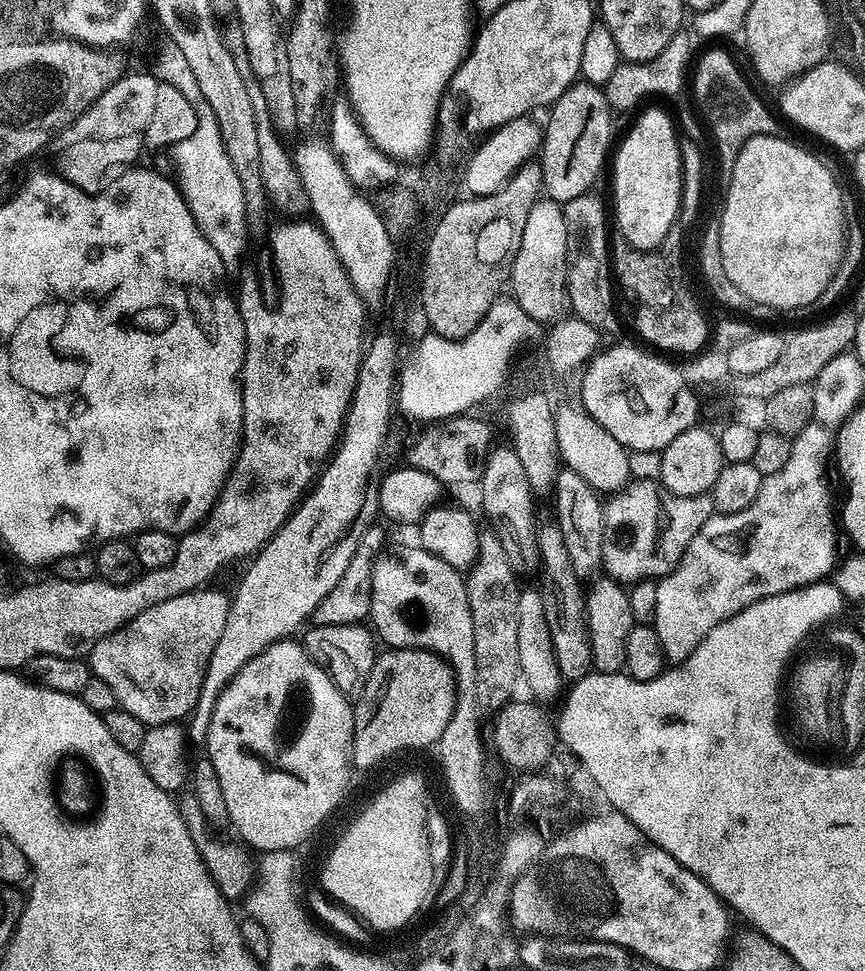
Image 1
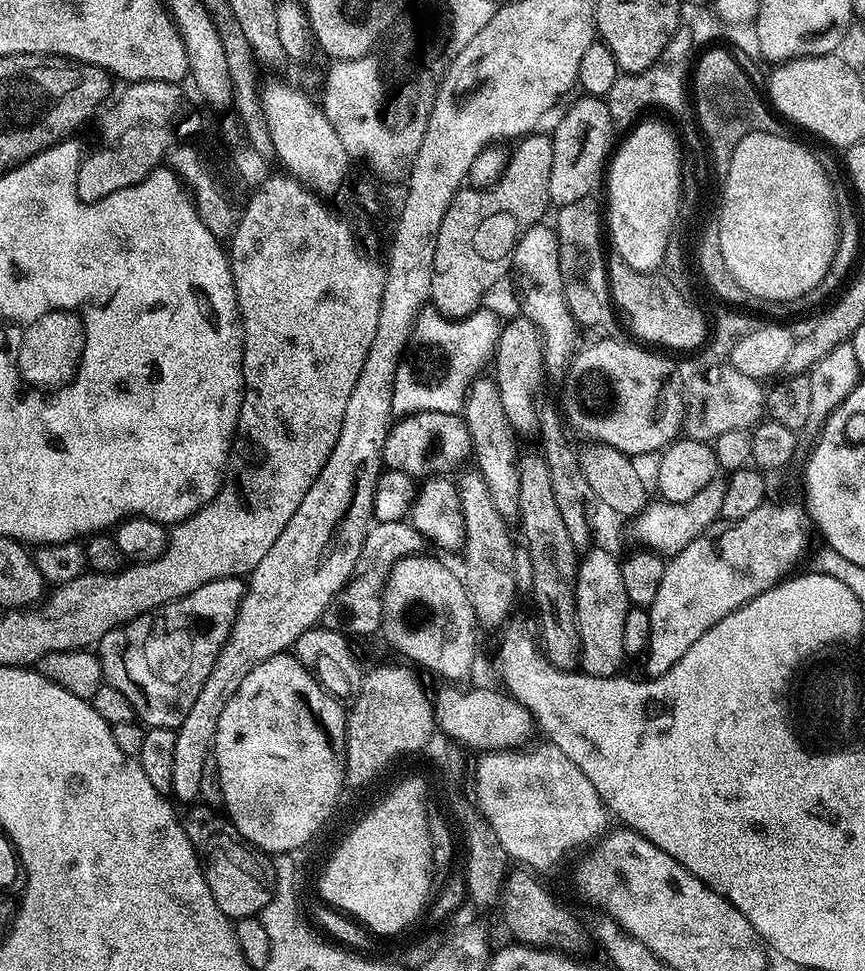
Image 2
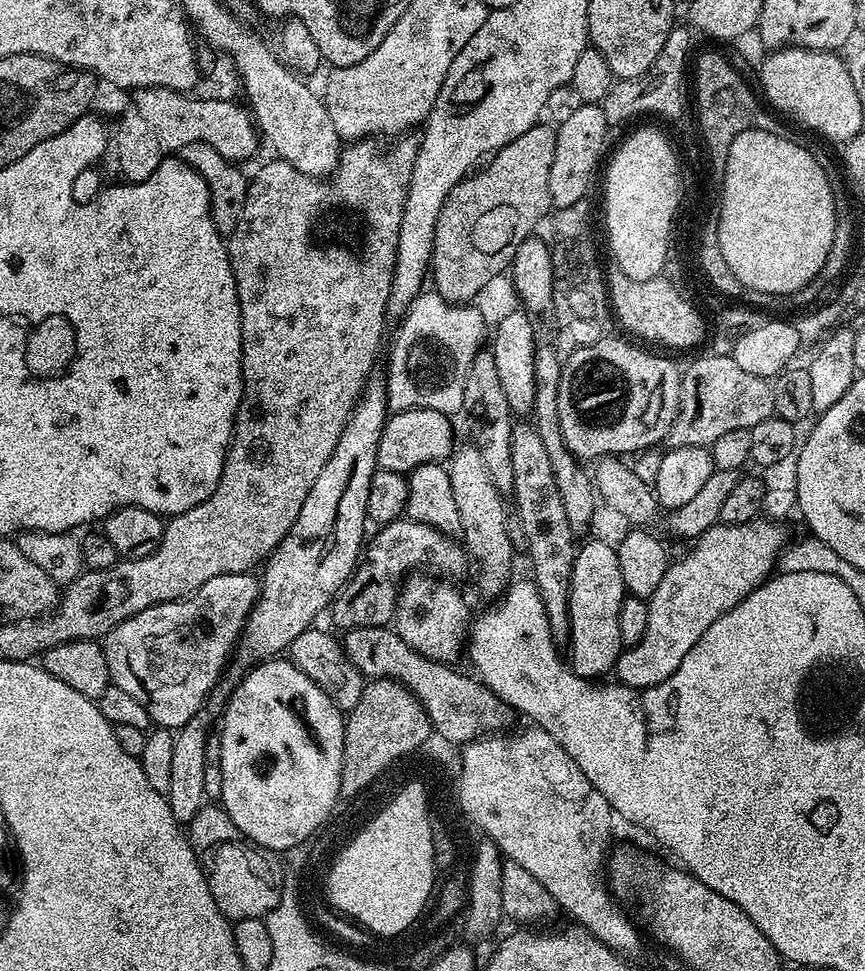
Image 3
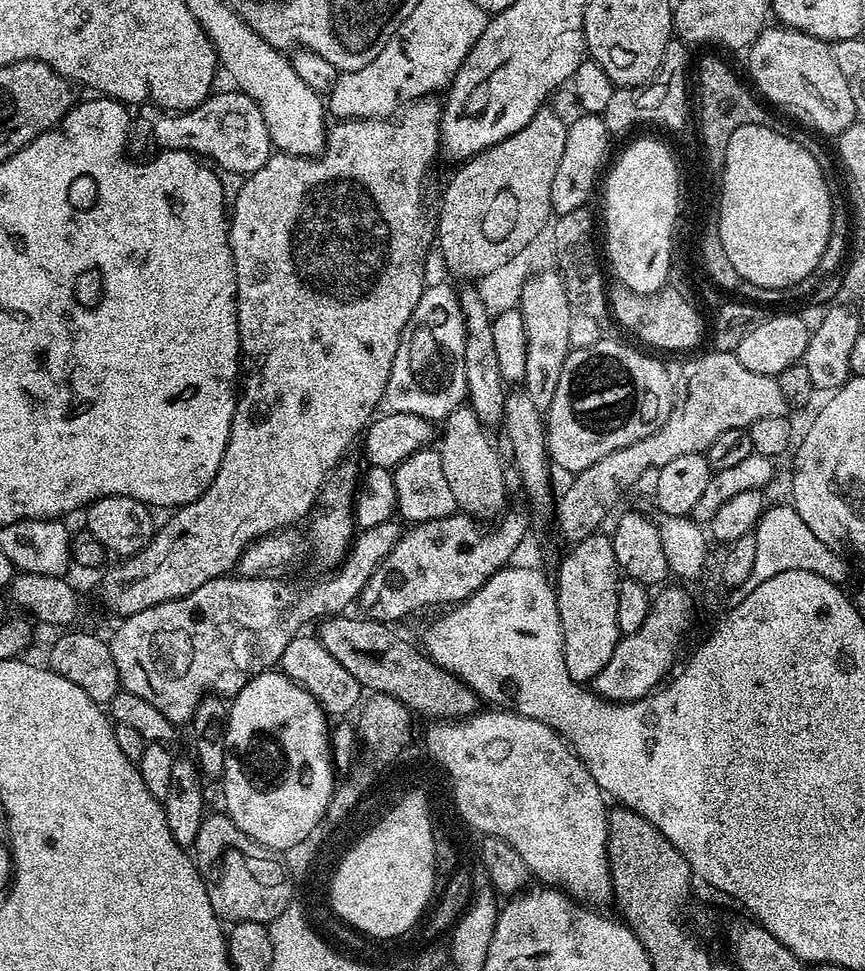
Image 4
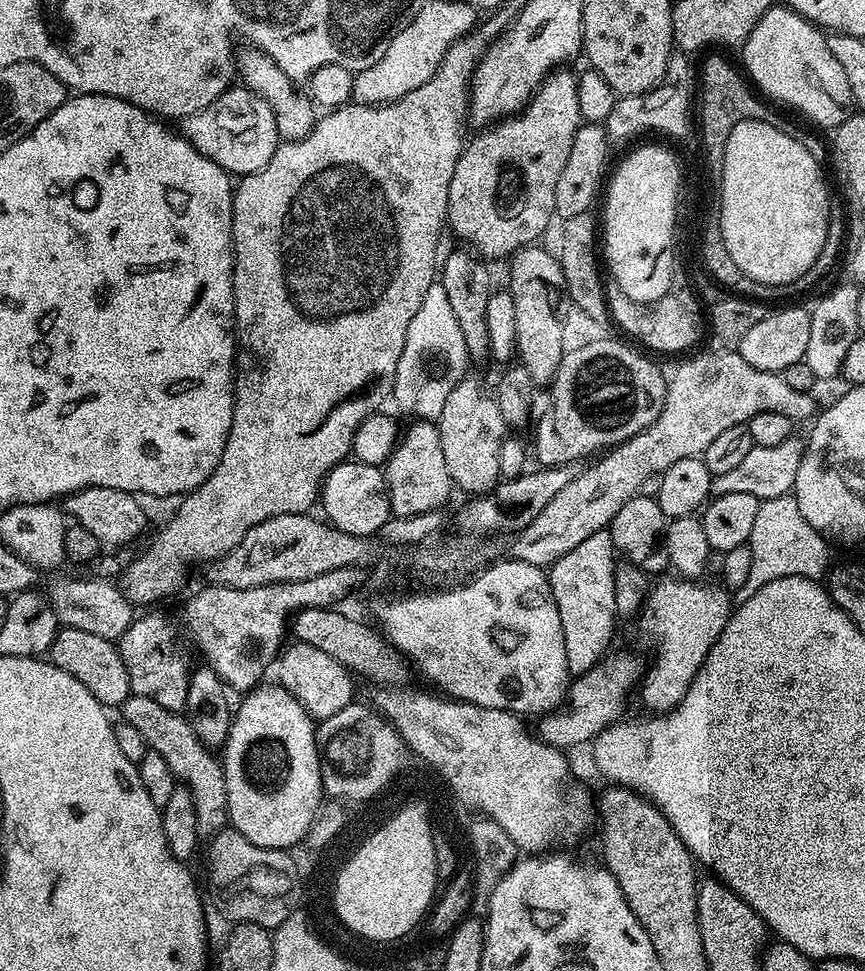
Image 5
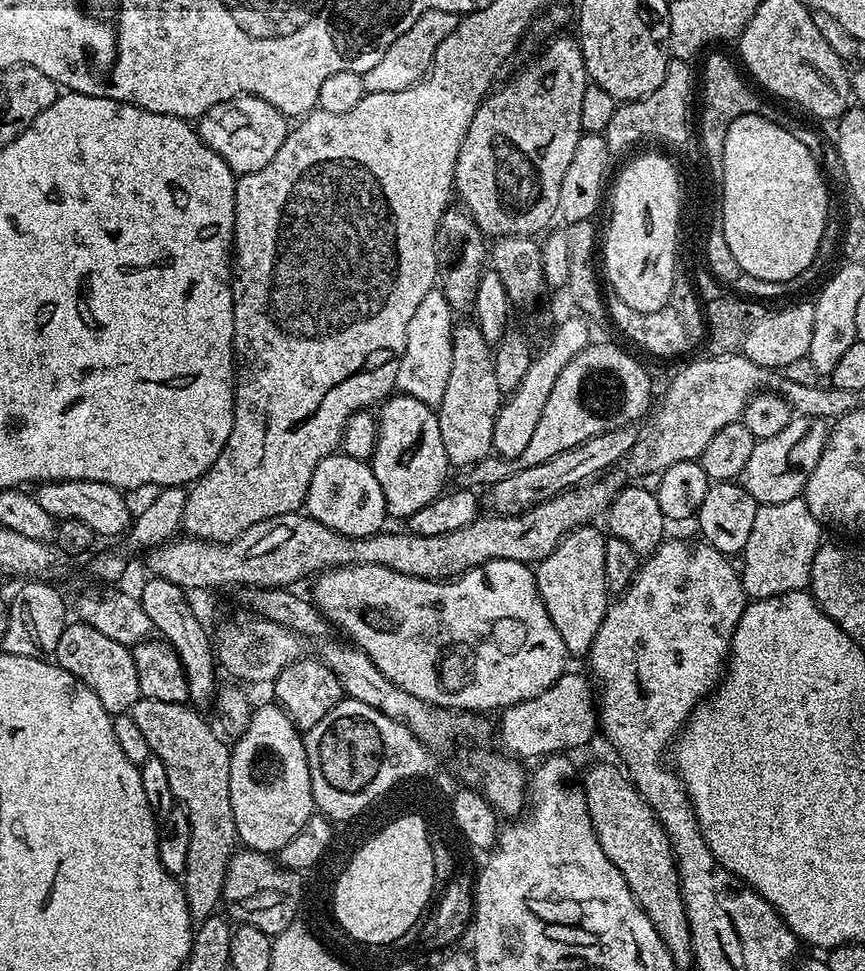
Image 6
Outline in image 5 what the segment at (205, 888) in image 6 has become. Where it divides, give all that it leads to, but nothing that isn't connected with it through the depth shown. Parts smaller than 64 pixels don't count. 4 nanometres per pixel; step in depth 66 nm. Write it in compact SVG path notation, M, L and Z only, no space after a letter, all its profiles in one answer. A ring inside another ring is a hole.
M135 694L125 698L123 712L123 723L139 730L142 738L146 738L149 749L162 754L162 758L166 758L166 766L170 766L177 781L190 790L190 798L194 800L194 814L198 816L201 833L215 834L225 827L229 823L228 799L221 757L200 741L198 734L190 726L187 715L166 710L166 706L158 706L154 698Z

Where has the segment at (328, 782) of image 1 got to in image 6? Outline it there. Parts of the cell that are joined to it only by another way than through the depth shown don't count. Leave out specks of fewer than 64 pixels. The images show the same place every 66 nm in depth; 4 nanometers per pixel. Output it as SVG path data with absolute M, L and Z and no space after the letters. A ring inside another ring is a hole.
M269 702L269 704L262 705L261 708L259 705L253 711L250 722L243 734L235 737L230 751L232 754L230 758L230 806L234 806L234 822L236 823L236 835L239 843L245 849L254 852L279 853L280 848L286 846L286 842L290 842L290 838L294 838L294 834L298 834L298 830L302 830L302 826L306 826L306 822L314 815L312 787L310 786L310 766L306 762L306 750L304 749L304 737L301 729L297 728L295 722L284 713L283 708L277 706L275 703Z

